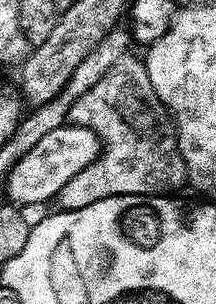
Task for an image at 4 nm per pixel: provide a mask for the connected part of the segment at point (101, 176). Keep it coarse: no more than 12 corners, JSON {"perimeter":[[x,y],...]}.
{"perimeter":[[124,55],[77,103],[101,152],[58,208],[185,185],[166,105]]}

